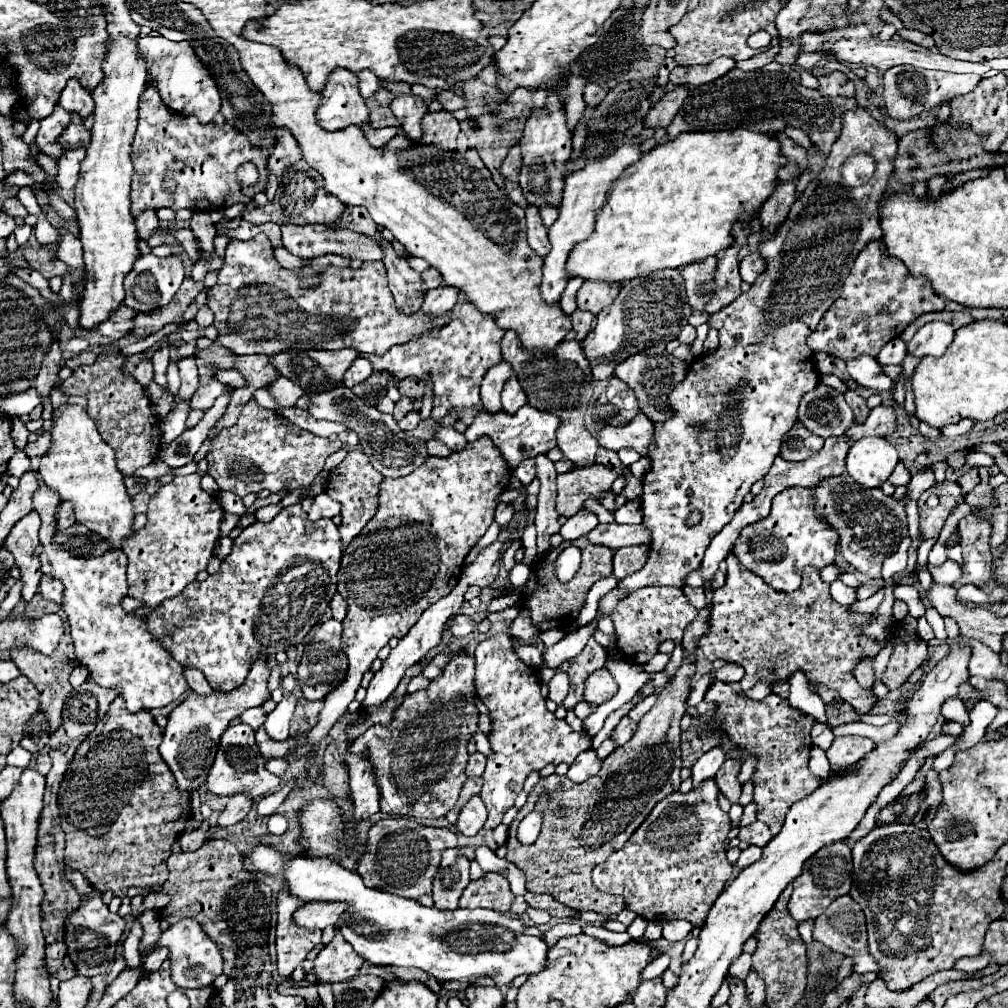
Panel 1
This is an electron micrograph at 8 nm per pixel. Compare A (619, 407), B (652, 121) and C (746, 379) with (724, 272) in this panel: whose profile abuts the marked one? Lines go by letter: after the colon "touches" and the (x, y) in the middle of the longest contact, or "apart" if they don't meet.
A: apart
B: apart
C: touches (727, 305)

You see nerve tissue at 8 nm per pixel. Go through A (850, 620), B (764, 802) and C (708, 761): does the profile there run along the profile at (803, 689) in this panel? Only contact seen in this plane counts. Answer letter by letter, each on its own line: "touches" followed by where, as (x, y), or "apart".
A: touches (810, 685)
B: touches (801, 710)
C: apart

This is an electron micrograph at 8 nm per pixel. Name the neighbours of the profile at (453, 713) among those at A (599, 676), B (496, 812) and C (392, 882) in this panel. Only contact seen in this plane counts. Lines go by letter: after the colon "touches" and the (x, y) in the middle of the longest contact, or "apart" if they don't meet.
A: apart
B: touches (473, 676)
C: touches (406, 816)

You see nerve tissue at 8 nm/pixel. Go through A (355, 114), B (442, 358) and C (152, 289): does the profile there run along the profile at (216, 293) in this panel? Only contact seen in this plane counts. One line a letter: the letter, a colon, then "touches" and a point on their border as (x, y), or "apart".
A: apart
B: touches (387, 350)
C: apart

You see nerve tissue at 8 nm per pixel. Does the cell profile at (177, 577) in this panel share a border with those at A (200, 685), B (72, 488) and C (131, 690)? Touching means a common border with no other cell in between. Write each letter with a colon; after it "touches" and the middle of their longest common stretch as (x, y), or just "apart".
A: apart
B: touches (126, 537)
C: touches (126, 570)

